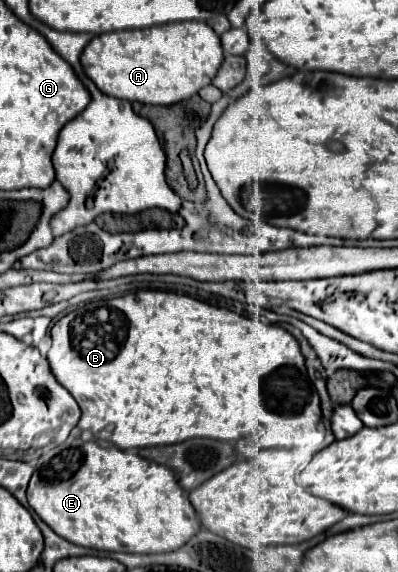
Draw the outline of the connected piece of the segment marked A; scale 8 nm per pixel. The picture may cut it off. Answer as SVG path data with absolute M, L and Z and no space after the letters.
M178 21L148 29L102 33L82 51L86 75L106 95L148 105L174 105L210 85L224 61L220 37L204 21Z

